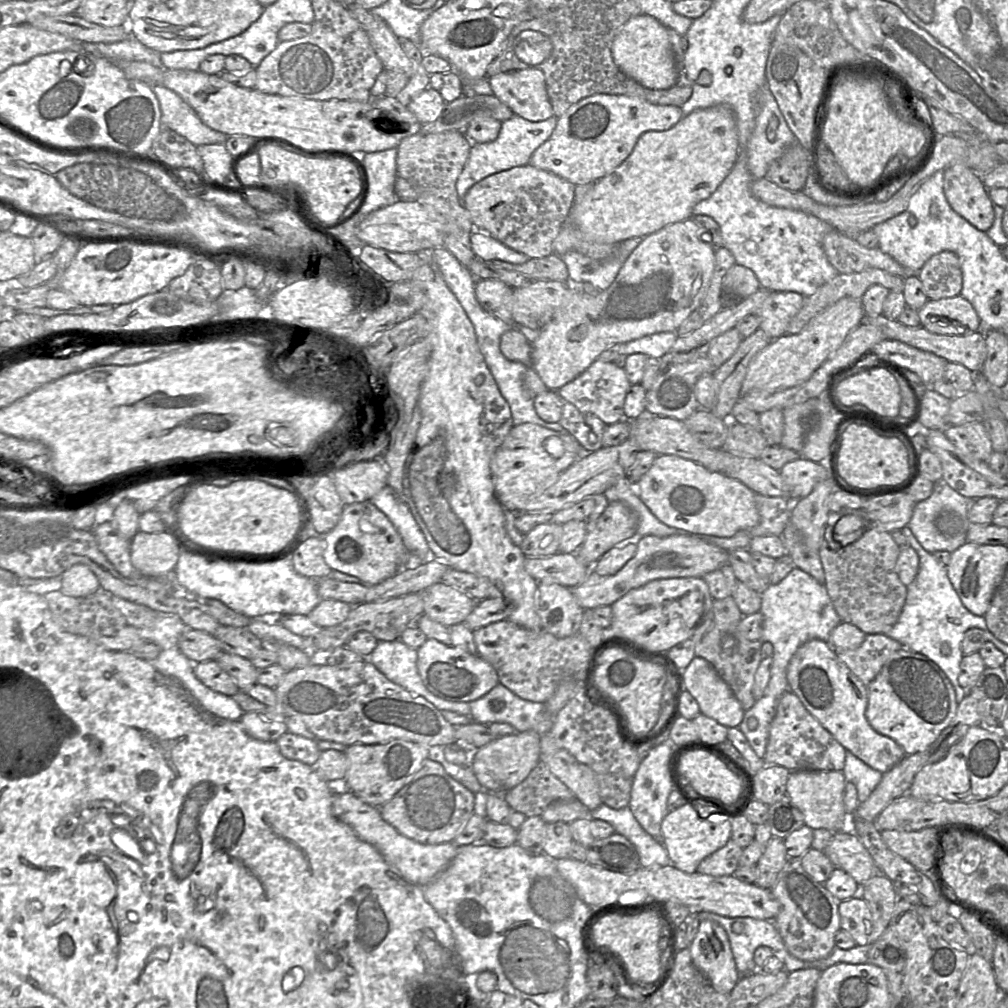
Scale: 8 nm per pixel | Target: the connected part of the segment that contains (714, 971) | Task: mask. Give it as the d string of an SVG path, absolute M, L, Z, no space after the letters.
M700 920L698 933L691 942L689 950L693 964L710 980L714 989L722 994L730 994L741 975L736 968L729 939L724 928L712 920Z

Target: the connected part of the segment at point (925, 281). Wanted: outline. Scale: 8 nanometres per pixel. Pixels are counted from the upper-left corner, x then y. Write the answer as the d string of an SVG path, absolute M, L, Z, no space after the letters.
M943 251L932 256L917 273L928 299L960 295L963 279L958 256Z

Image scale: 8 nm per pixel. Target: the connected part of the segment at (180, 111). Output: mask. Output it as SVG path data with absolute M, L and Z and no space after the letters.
M151 86L160 104L163 129L182 135L193 145L224 144L229 136L205 125L195 111L174 91Z

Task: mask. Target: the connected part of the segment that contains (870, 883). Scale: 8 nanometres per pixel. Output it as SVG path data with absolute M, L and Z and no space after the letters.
M885 875L871 877L860 886L858 895L864 899L872 914L870 942L875 942L890 925L896 904L894 883Z

